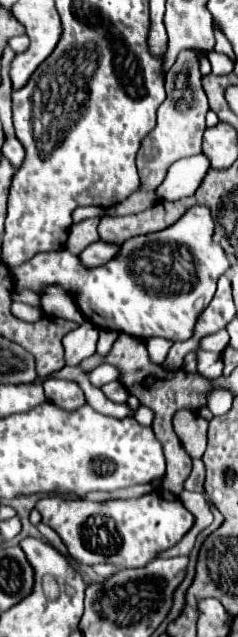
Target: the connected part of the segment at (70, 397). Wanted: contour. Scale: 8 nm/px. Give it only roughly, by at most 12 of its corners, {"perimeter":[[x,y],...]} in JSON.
{"perimeter":[[48,379],[44,393],[64,409],[86,403],[76,381]]}

